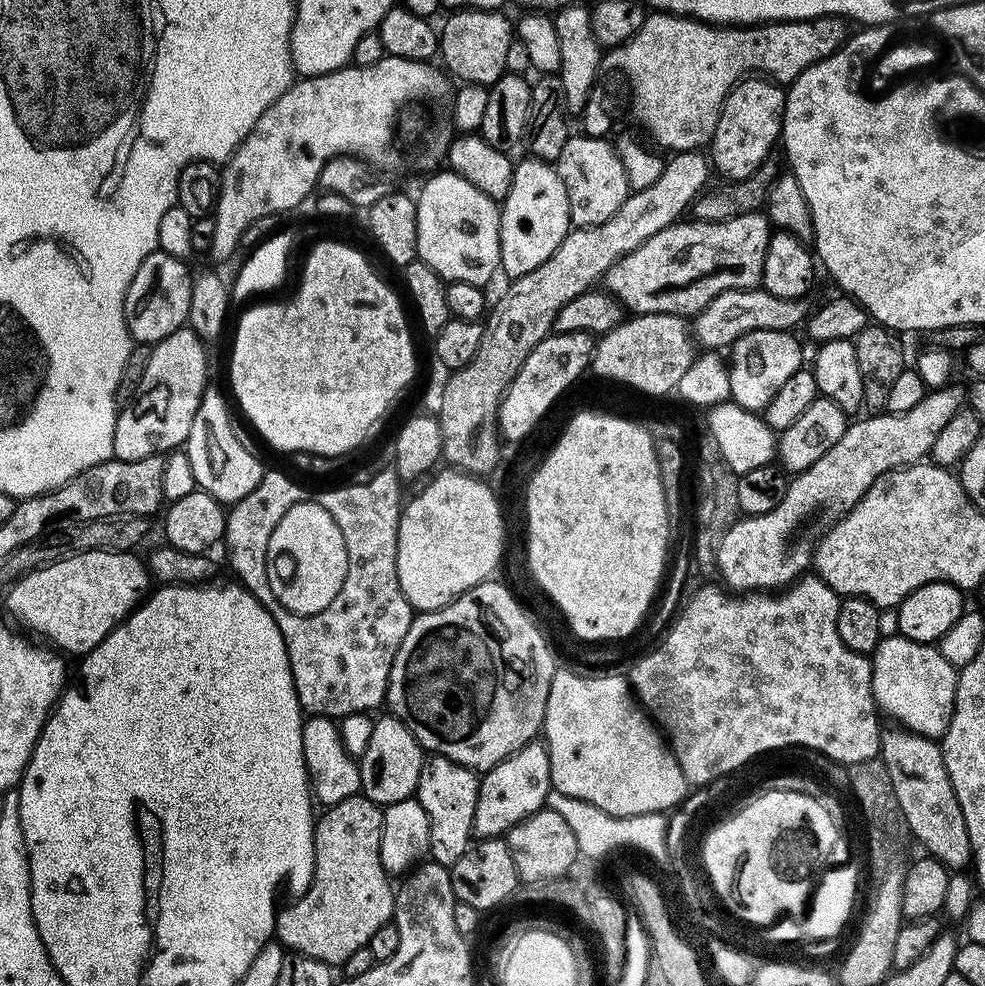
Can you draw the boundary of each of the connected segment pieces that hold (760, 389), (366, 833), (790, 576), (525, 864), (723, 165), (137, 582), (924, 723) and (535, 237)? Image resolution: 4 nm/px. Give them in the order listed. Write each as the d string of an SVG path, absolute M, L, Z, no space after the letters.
M754 330L750 334L742 334L730 346L730 390L731 403L742 406L757 414L763 413L768 403L782 390L782 385L794 374L801 371L804 352L795 340L792 332L778 330Z
M362 794L346 798L319 813L314 824L314 874L310 886L289 908L281 907L276 914L275 939L289 953L309 956L324 964L343 966L354 950L367 948L374 930L389 923L394 916L394 884L383 868L382 846L384 808Z
M954 383L931 389L924 395L922 402L917 402L911 410L901 412L885 410L879 414L865 415L865 420L853 419L846 434L842 434L842 438L838 438L838 442L834 442L834 446L830 446L830 450L826 450L826 454L822 454L822 458L818 458L814 466L810 466L805 472L795 473L789 479L786 498L782 498L782 502L778 502L778 506L770 510L770 514L737 519L722 538L716 555L718 576L725 580L723 583L733 593L747 594L765 590L783 590L805 575L813 567L816 545L824 533L835 526L859 502L866 494L866 490L870 490L870 486L878 482L878 478L898 468L921 463L931 453L934 441L938 439L939 432L945 428L946 422L950 422L950 418L954 418L954 414L958 414L966 404L965 389L960 389Z
M542 807L530 818L518 822L506 834L510 846L510 858L514 858L517 877L525 884L540 884L543 880L558 880L569 875L572 863L580 856L580 847L574 838L574 830L566 818L553 808Z
M745 78L730 90L720 111L718 126L710 141L710 164L721 172L725 181L750 178L767 156L773 155L784 130L784 98L786 92L775 80Z
M80 552L77 556L56 560L52 564L47 564L45 568L35 568L32 572L24 573L13 583L16 585L9 590L4 604L8 607L9 614L17 620L15 621L17 625L25 624L29 628L27 629L29 633L37 632L32 634L39 637L41 641L55 646L69 657L72 655L76 656L75 658L83 658L90 650L94 650L94 646L98 646L98 642L102 642L102 638L106 638L106 634L113 632L140 605L141 600L150 591L148 583L150 583L150 577L147 563L141 557L139 560L132 552L103 554Z
M899 634L885 635L872 653L872 693L876 707L899 727L939 741L950 726L958 669L942 658L936 644L914 642Z
M527 158L512 169L512 185L500 209L500 268L515 278L538 270L570 231L570 206L566 186L547 160Z

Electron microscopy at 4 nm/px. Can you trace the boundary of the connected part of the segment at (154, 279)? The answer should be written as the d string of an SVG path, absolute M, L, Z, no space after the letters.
M159 250L140 263L124 299L124 321L135 343L158 344L187 325L194 277L192 272L188 273L188 266L185 261Z

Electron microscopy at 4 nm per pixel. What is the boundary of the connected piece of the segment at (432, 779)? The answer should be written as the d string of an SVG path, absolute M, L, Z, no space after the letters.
M435 754L429 755L422 766L422 778L418 778L415 798L426 814L429 816L429 848L427 855L437 864L441 864L446 869L451 869L462 854L470 847L474 840L472 823L474 822L474 806L478 806L478 790L480 781L477 773L471 768L463 768L460 764L455 764L446 759L445 756Z

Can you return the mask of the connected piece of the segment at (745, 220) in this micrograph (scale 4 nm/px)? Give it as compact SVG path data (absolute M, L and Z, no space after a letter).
M760 212L742 214L726 222L702 222L691 218L671 224L666 230L658 230L654 238L642 242L638 250L626 254L605 274L603 287L611 292L625 309L632 314L674 314L695 318L714 298L730 290L746 290L757 287L764 278L764 259L768 249L770 221Z

